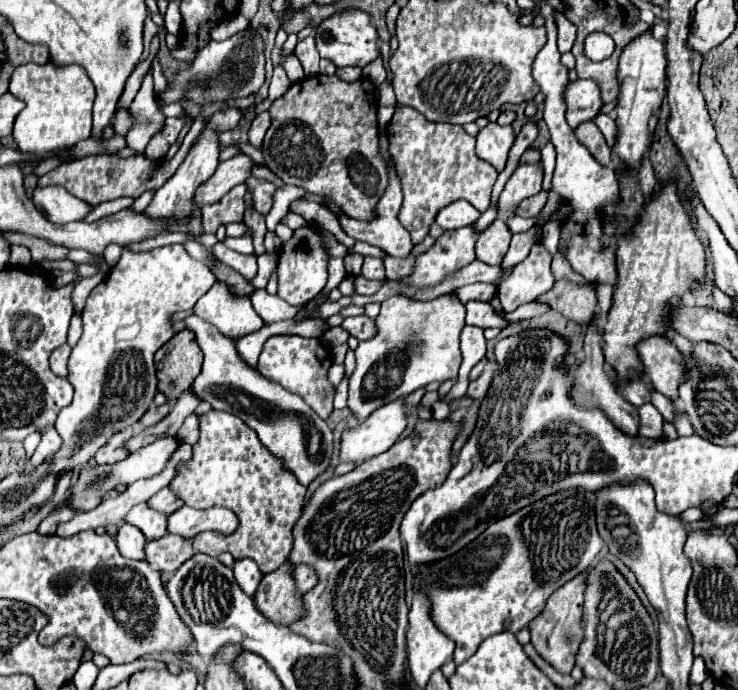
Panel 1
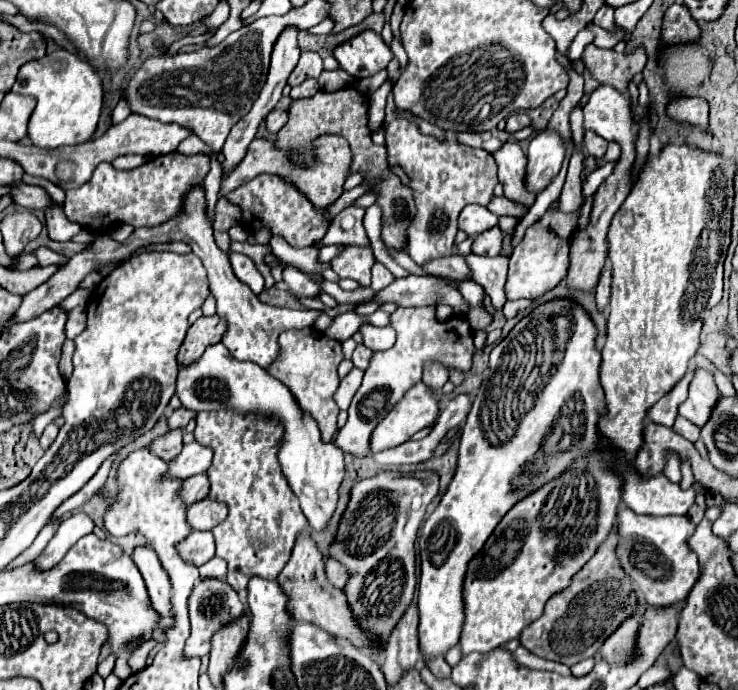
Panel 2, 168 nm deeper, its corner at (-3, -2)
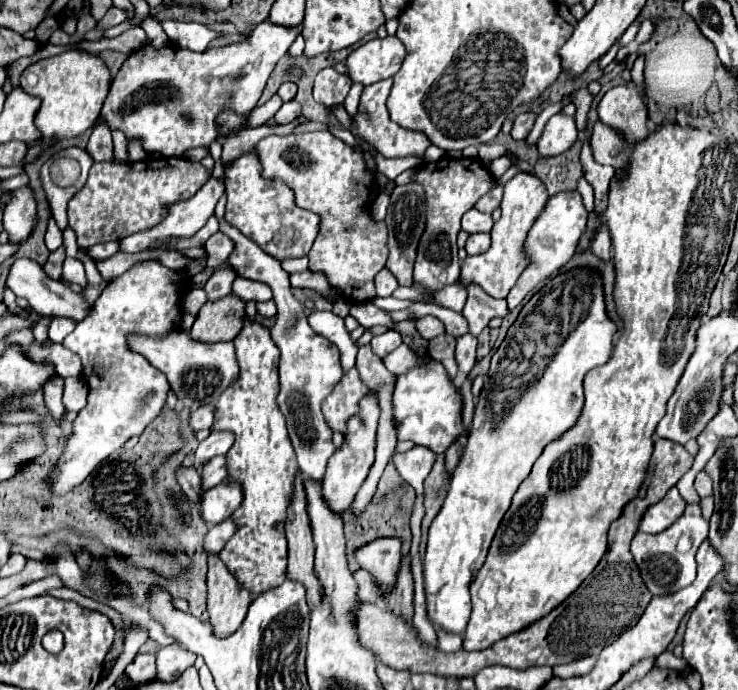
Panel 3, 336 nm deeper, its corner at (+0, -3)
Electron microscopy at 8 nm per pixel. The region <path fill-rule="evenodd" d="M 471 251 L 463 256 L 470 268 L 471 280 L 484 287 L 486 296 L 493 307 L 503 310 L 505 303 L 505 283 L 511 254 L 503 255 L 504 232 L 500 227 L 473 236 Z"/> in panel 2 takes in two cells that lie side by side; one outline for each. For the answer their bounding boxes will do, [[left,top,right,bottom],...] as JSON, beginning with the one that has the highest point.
[[471,226,504,258],[463,252,511,310]]

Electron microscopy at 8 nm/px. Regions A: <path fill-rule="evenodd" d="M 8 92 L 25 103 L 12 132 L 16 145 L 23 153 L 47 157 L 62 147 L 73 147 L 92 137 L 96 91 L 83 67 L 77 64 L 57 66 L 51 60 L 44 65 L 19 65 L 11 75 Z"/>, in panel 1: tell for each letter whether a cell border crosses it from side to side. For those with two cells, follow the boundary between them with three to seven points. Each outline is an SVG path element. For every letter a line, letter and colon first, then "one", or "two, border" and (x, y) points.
A: one

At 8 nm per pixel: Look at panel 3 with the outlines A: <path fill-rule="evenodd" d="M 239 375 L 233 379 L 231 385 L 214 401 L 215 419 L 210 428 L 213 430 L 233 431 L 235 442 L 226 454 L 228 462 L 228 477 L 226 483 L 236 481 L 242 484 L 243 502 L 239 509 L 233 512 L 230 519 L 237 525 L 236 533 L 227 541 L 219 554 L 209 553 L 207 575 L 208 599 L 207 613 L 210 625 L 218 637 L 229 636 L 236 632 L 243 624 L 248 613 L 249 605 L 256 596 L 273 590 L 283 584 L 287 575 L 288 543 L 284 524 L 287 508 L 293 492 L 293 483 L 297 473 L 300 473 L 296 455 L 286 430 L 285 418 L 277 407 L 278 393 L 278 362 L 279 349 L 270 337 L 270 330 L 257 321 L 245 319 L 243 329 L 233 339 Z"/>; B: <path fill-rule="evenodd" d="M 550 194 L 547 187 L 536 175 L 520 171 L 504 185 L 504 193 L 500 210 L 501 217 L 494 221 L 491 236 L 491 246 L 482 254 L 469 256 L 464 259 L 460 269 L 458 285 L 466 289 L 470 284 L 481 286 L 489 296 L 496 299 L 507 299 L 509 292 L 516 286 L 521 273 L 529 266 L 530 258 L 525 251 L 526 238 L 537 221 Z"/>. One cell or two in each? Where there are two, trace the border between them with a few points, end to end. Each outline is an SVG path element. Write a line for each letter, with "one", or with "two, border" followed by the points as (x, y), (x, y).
A: two, border (218, 554), (218, 557), (228, 571), (253, 598)
B: one

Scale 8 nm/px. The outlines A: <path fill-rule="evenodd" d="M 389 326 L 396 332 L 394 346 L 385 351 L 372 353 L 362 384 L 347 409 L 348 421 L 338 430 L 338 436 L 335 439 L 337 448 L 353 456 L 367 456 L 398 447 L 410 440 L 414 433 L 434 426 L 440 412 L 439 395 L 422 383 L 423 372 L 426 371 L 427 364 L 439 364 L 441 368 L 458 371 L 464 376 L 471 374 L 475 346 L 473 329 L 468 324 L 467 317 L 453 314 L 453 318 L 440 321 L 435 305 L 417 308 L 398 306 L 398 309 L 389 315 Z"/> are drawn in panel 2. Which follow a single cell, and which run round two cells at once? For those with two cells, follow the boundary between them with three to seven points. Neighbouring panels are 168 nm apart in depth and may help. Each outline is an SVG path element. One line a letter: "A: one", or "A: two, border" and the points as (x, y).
A: two, border (421, 382), (414, 384), (375, 425), (368, 439), (368, 451), (370, 453)

